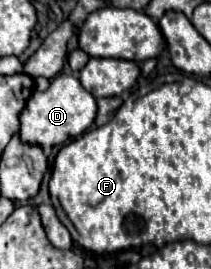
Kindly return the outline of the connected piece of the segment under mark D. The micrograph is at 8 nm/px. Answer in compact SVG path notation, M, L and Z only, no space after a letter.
M61 73L51 79L47 91L35 91L33 97L25 105L25 113L21 113L21 129L19 137L23 141L33 141L33 145L41 145L43 149L51 149L55 145L65 145L71 137L87 131L97 115L95 97L83 89L75 75Z

